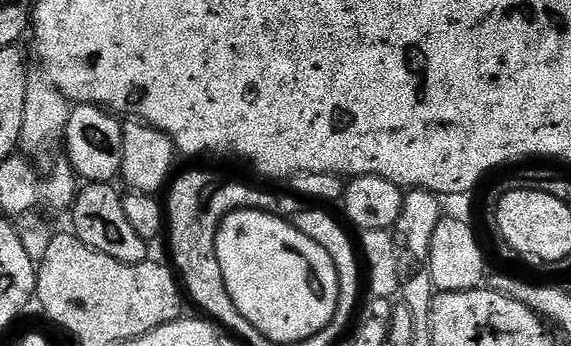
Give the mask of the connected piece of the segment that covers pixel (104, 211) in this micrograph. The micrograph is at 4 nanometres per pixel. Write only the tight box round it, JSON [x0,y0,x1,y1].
[68,183,148,265]

